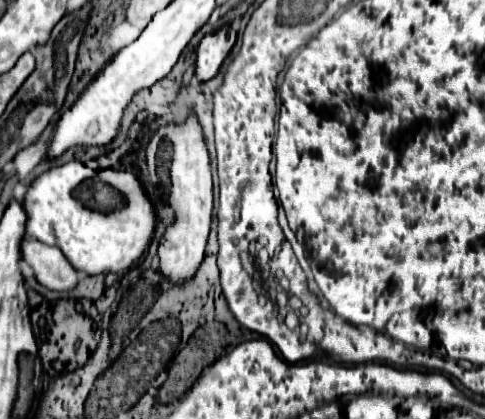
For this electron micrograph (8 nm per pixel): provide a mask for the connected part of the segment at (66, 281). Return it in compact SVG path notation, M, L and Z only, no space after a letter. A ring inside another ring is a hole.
M25 238L21 240L21 258L33 268L37 282L49 290L71 290L79 280L75 268L55 246Z

